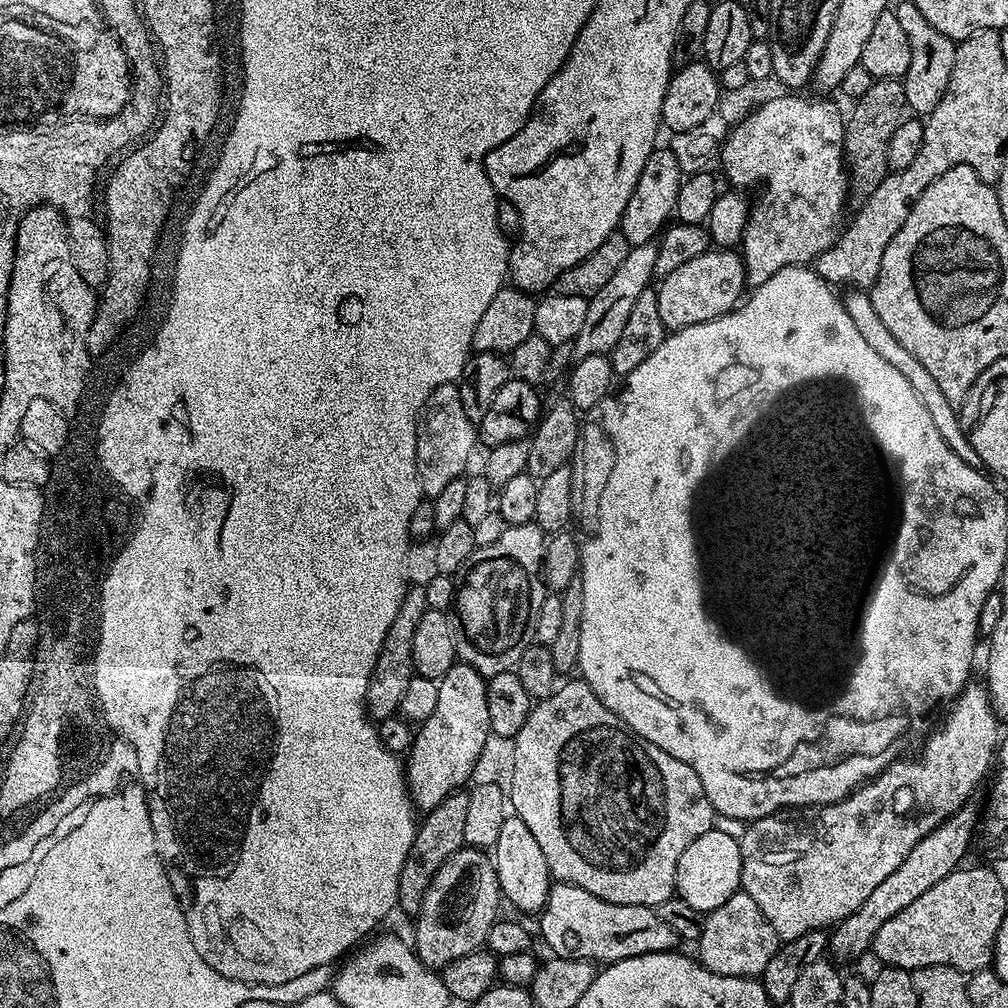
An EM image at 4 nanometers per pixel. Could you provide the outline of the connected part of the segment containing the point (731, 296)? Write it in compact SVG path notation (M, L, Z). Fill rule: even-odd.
M709 250L698 254L698 258L690 258L690 262L678 266L678 270L670 270L670 274L666 274L659 283L656 288L658 314L662 317L665 329L694 326L698 322L725 316L741 303L746 292L744 258L736 250Z

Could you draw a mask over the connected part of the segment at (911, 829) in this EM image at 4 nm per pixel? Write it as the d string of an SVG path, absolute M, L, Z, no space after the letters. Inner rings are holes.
M969 683L961 690L947 709L948 717L921 746L917 760L893 760L883 772L854 789L837 804L797 806L763 816L745 827L748 829L744 836L739 837L742 854L740 886L750 898L754 898L754 902L758 902L758 910L766 914L766 922L774 926L781 941L802 938L807 932L831 929L854 914L854 910L870 898L870 893L902 866L906 854L910 854L926 834L948 820L959 808L965 807L980 779L989 775L1002 735L1002 724L992 708L988 689L983 683L976 683Z

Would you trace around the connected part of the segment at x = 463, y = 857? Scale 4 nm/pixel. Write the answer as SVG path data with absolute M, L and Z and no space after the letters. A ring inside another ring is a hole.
M465 846L431 873L426 898L422 898L420 911L414 916L414 951L430 970L443 970L450 962L483 949L490 926L501 915L502 897L496 865L484 856L487 855L481 849Z

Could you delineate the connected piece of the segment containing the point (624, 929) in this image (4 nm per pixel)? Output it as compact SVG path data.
M553 883L544 903L544 911L539 913L538 920L540 920L540 932L544 935L545 942L553 948L551 951L555 955L574 958L575 960L591 960L604 966L642 954L670 952L678 944L677 934L670 926L662 922L662 919L656 913L656 909L606 902L573 884Z

